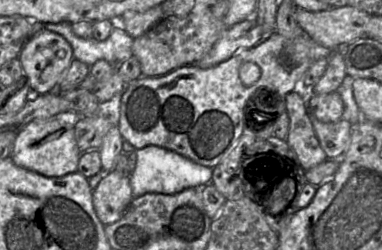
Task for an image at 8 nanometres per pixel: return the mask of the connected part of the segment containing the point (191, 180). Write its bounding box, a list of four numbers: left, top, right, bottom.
[122,139,212,197]

